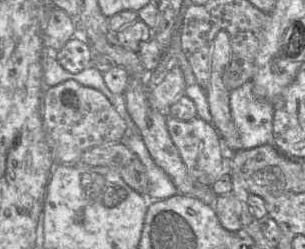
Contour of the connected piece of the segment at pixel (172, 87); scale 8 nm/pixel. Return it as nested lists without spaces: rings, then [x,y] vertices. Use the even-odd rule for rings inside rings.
[[[174,66],[158,84],[150,89],[149,105],[156,111],[166,112],[183,94],[185,94],[184,75],[178,66]]]

